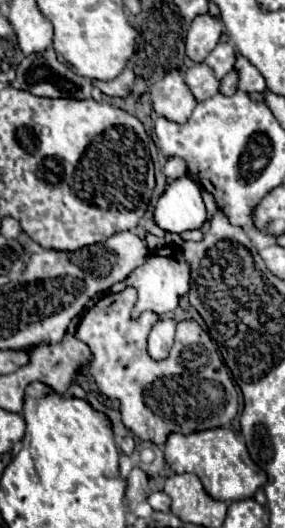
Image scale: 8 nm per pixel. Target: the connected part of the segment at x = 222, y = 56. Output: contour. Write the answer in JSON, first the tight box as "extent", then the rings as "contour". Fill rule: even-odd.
{"extent":[205,43,235,79],"contour":[[[219,43],[211,53],[209,57],[205,59],[205,65],[215,73],[215,77],[223,79],[231,69],[233,69],[233,63],[235,63],[235,49],[231,43]]]}

